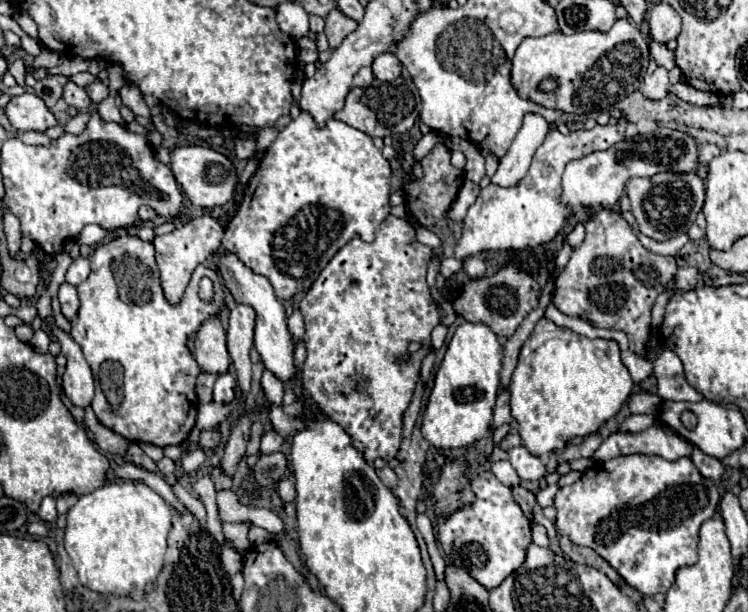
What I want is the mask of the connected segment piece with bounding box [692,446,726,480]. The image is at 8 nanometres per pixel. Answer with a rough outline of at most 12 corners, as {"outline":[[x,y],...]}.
{"outline":[[692,448],[692,460],[704,478],[726,480],[726,466],[700,448]]}

